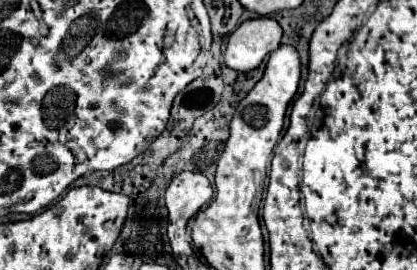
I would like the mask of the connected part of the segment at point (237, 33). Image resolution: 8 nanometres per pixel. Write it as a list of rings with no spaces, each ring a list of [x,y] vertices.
[[[274,16],[246,20],[232,32],[224,60],[228,68],[238,72],[254,70],[280,46],[280,38],[282,26]]]

